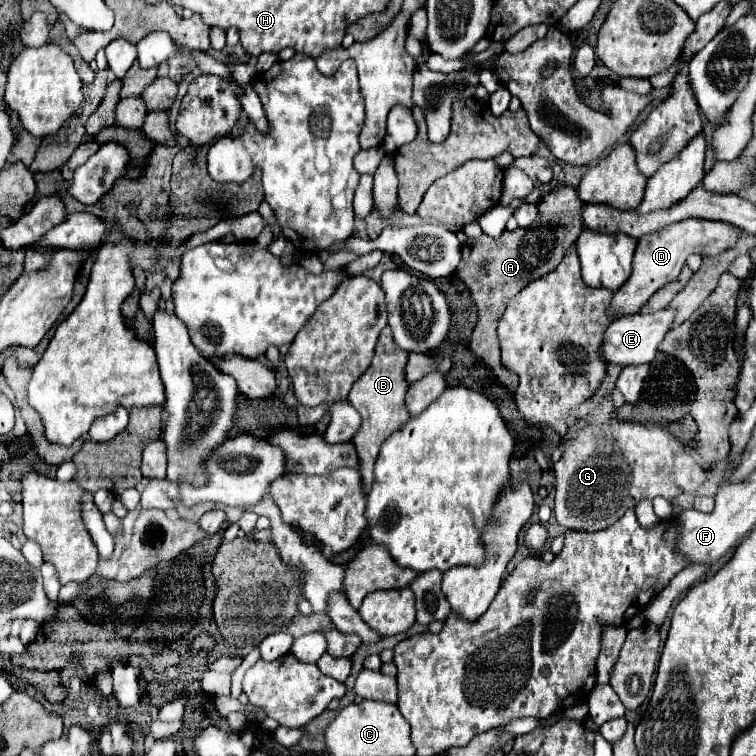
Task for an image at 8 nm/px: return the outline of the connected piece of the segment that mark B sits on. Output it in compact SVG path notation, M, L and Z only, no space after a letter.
M384 327L378 339L378 345L376 345L376 355L372 359L372 365L352 385L350 395L348 395L348 401L362 415L362 427L352 441L360 457L360 475L362 475L366 493L374 481L374 463L378 459L382 441L386 441L386 437L390 437L394 431L402 429L402 425L406 425L406 421L410 419L410 411L404 401L406 391L408 391L408 381L406 381L406 371L404 371L406 363L408 363L408 351L400 349L392 337L392 331Z

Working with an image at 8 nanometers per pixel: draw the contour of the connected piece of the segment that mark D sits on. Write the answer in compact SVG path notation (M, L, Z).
M684 219L660 229L658 233L640 237L634 253L632 275L616 291L614 301L610 305L610 313L614 317L638 313L640 307L652 297L654 291L658 291L664 283L670 283L678 277L688 255L698 253L702 257L716 257L726 249L734 247L738 241L740 241L740 229L736 225L724 223L724 221L706 221L706 219Z

